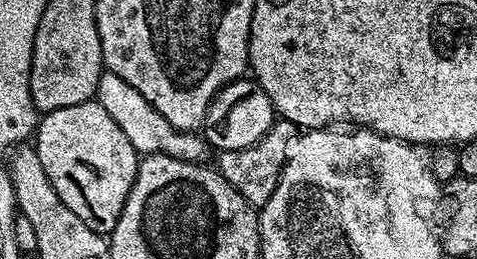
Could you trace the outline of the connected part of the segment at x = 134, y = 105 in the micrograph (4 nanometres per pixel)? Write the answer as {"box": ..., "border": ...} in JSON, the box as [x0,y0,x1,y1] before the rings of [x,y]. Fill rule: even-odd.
{"box":[95,71,211,163],"border":[[[108,71],[102,72],[95,100],[103,107],[103,111],[107,111],[107,115],[111,115],[111,119],[115,119],[115,123],[119,123],[123,135],[127,135],[131,147],[135,147],[139,155],[158,153],[198,163],[210,160],[211,146],[200,132],[184,133],[171,127],[171,123],[167,123],[167,119],[163,119],[163,115],[159,115],[159,111],[155,111],[155,107],[151,107],[147,99],[143,99],[143,95],[139,95],[139,91],[131,87],[131,83],[123,83],[119,75]]]}

